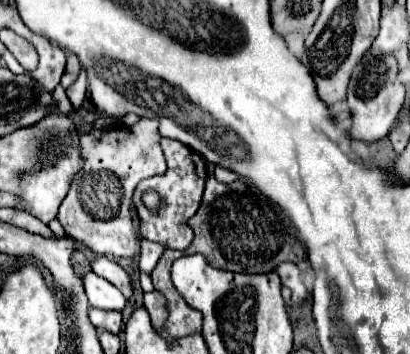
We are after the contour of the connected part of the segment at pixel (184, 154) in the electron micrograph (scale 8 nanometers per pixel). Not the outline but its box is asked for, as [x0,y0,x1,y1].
[134,139,208,251]

